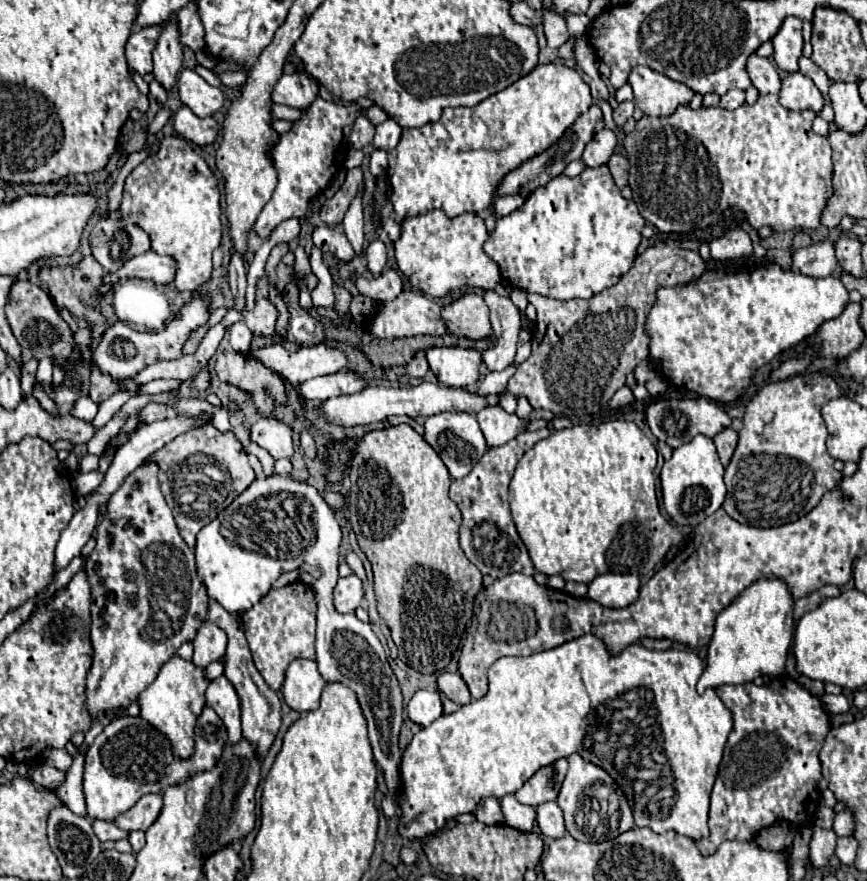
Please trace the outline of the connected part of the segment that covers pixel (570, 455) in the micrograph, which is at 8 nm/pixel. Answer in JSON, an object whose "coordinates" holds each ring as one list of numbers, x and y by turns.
{"coordinates":[[613,420,613,422,601,422,601,424,579,424,571,428,563,428,557,432,551,432,545,440,537,442,517,464,515,474,511,478,509,486,509,504,511,504,511,516,517,526,517,532,523,540,523,544,529,550,529,556,533,560,533,566,537,572,543,572,547,576,561,574,565,580,573,582,583,582,589,584,595,576,607,574,607,572,619,572,619,574,635,574,635,576,651,576,655,572,655,566,665,558,667,550,673,544,679,544,683,540,683,534,663,518,659,512,656,496,656,475,658,452,651,444,651,440,641,432,641,428,635,422,627,420]]}

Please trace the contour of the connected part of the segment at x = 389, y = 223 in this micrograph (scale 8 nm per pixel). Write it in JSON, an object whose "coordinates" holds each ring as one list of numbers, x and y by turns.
{"coordinates":[[387,218,382,221,382,227,385,231,389,232,389,238,395,242,399,239,401,234,401,225,393,218]]}

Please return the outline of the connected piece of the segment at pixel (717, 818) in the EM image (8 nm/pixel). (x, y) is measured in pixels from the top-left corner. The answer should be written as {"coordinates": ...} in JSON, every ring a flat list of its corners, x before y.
{"coordinates":[[781,676,769,686,757,686,753,682,747,682,737,686,719,686,715,688,715,692,733,714,733,730,729,734,723,762,719,766,719,776,711,792,711,834,705,840,697,840,701,854,717,852,719,844,725,840,751,840,761,828,771,826,775,820,789,820,797,828,813,826,813,814,821,798,821,792,817,788,821,780,819,750,831,728,829,716,823,710,819,698,809,694,789,676]]}

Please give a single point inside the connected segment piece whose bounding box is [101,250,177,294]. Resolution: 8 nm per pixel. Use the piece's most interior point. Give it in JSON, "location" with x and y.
{"location":[161,269]}

